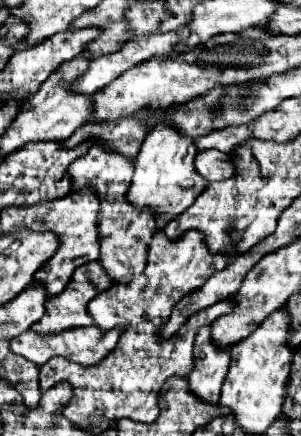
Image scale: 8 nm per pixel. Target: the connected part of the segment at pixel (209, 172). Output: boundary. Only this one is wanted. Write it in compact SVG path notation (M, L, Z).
M207 149L207 151L197 153L195 169L209 183L223 181L223 179L233 175L233 165L229 163L227 153L221 153L221 151L215 151L215 149Z

